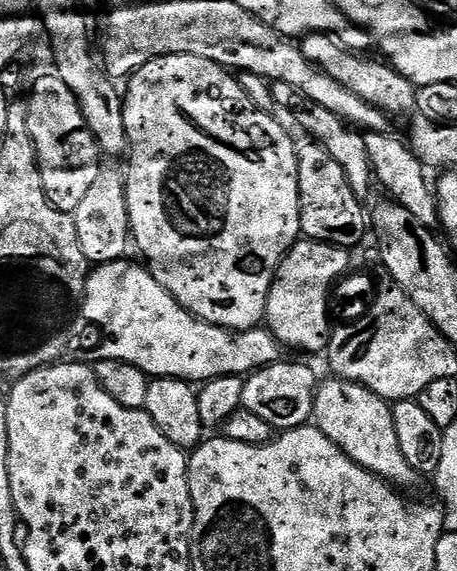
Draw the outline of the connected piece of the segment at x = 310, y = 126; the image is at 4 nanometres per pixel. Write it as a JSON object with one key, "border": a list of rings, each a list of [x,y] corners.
{"border":[[[272,82],[270,88],[276,107],[283,108],[284,106],[285,109],[291,110],[296,124],[311,137],[308,139],[314,145],[325,148],[325,152],[329,152],[329,156],[333,156],[333,160],[337,160],[337,164],[341,164],[341,168],[345,168],[345,176],[349,180],[353,192],[360,200],[367,200],[371,194],[371,186],[373,187],[373,167],[369,160],[369,152],[365,148],[363,134],[344,122],[342,118],[338,118],[333,112],[329,112],[329,108],[317,104],[317,100],[303,97],[289,84]]]}

